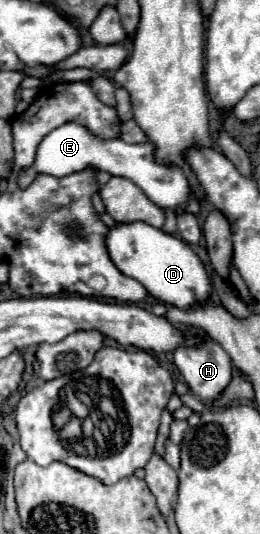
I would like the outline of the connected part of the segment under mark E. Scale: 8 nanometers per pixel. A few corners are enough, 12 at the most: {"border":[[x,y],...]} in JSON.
{"border":[[78,122],[52,130],[26,188],[40,172],[92,168],[132,180],[160,208],[192,196],[184,170],[156,164],[150,142],[100,138]]}

